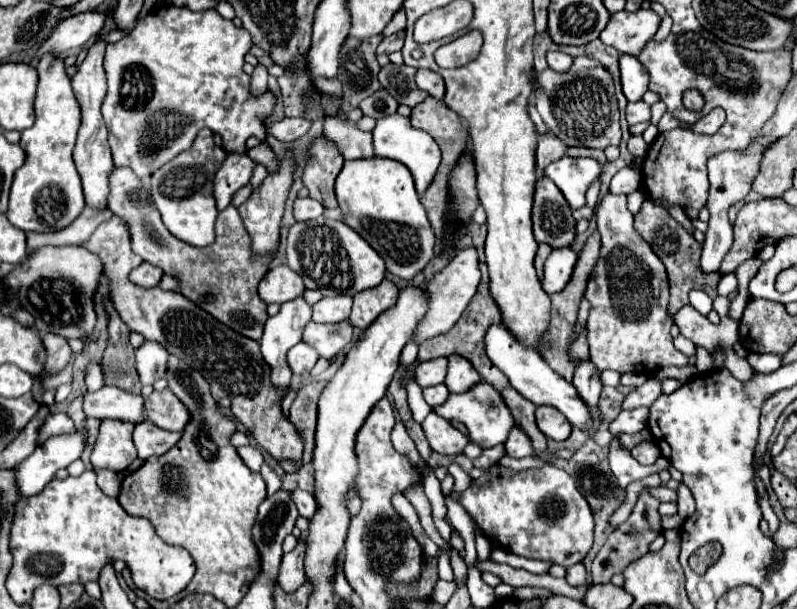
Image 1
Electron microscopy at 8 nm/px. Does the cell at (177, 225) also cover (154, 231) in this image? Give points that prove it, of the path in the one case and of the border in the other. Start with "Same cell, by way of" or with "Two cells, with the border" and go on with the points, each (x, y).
Two cells, with the border (153, 206), (160, 212), (164, 225), (174, 237), (188, 245), (203, 248), (215, 241), (216, 222), (219, 211)

